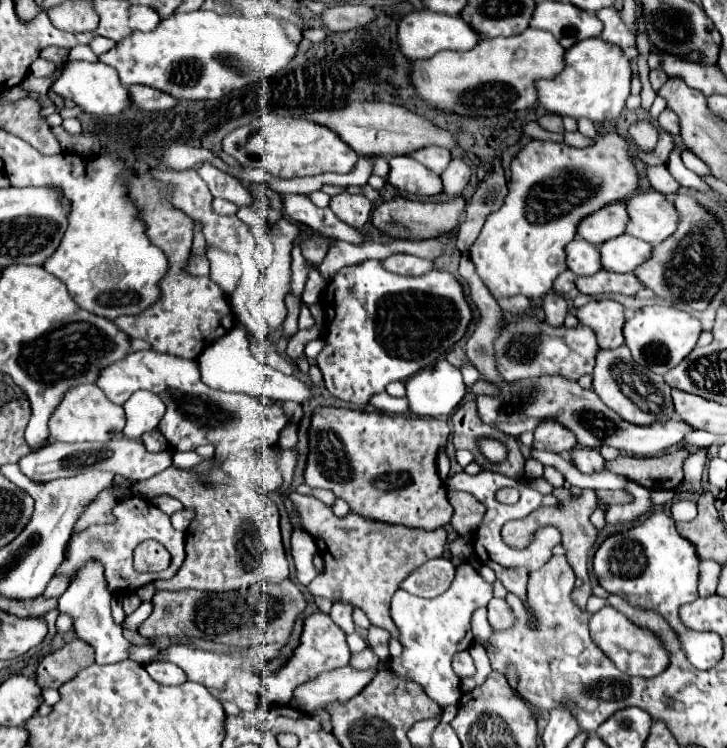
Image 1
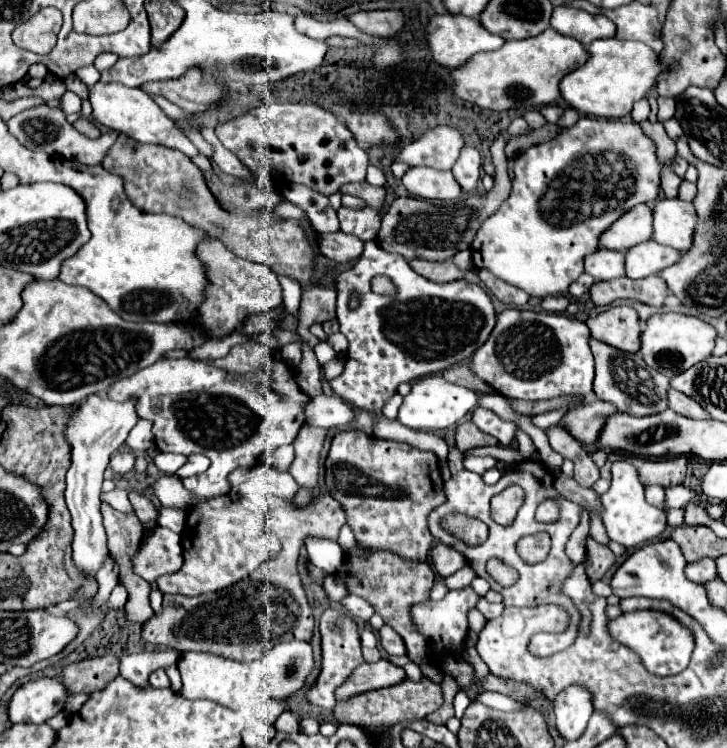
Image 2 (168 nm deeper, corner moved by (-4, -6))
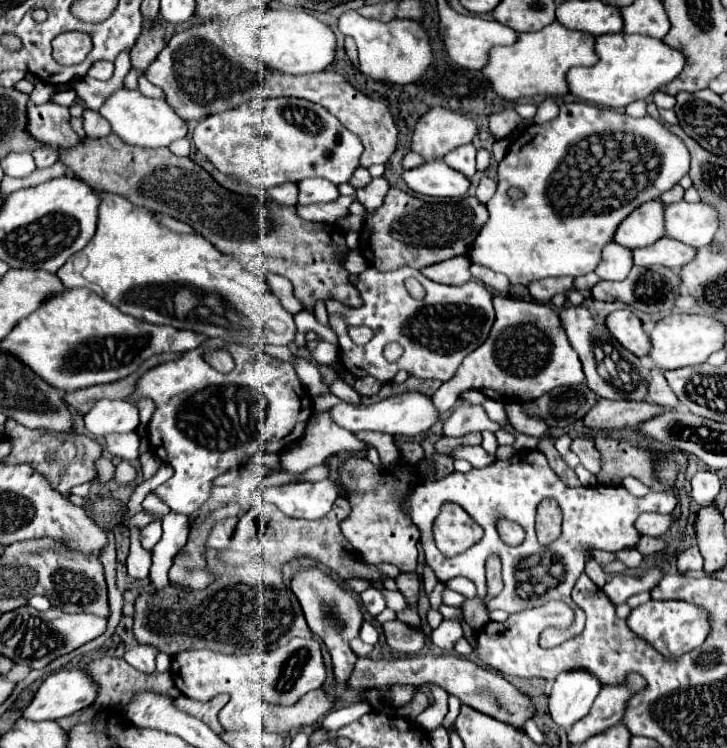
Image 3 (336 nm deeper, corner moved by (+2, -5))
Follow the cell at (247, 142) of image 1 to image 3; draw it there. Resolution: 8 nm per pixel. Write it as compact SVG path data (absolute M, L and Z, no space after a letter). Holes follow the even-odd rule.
M302 98L250 100L238 108L208 116L196 124L192 142L222 174L234 174L260 188L272 188L284 182L300 182L304 178L326 178L334 184L342 184L350 180L362 154L362 142L356 134L342 126L328 110Z

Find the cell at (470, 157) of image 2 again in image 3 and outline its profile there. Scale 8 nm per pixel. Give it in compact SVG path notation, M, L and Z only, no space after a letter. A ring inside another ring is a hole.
M464 144L456 150L452 150L452 154L446 154L444 162L470 180L476 172L476 148L472 144Z

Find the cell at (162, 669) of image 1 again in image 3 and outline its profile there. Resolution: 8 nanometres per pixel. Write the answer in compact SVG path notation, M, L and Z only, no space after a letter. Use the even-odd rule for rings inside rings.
M140 644L140 646L132 648L132 650L128 650L128 652L124 654L124 660L126 660L130 666L134 666L136 670L140 670L140 672L144 672L144 674L152 674L152 672L156 672L156 664L154 664L156 654L158 654L158 650L156 650L154 646L144 646L144 644Z

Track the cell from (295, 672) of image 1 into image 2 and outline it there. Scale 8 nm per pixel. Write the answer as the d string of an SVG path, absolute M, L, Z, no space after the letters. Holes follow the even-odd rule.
M328 607L322 617L322 671L318 675L316 685L306 693L308 701L324 707L324 709L332 709L336 705L336 697L334 691L338 689L338 685L342 685L350 673L362 665L362 649L360 649L360 635L358 635L358 625L354 623L354 619L334 607Z

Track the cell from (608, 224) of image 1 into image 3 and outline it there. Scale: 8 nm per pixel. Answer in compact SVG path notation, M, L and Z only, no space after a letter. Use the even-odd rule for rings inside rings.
M646 202L620 222L614 240L624 248L642 248L664 236L664 204Z

